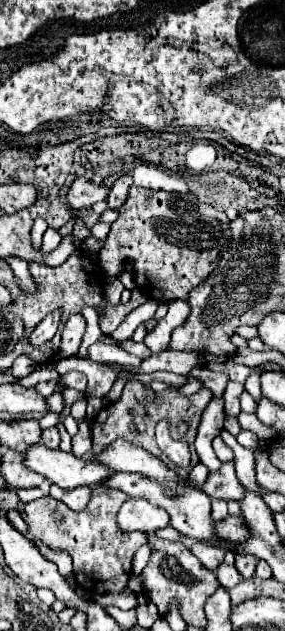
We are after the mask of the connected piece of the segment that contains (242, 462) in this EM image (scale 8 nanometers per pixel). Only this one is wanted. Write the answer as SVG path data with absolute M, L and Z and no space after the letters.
M220 430L222 440L232 448L234 452L234 464L236 464L236 476L242 486L248 490L254 490L258 494L258 484L256 484L256 472L254 472L254 452L248 448L242 448L236 438L228 430Z

